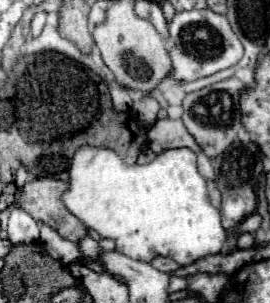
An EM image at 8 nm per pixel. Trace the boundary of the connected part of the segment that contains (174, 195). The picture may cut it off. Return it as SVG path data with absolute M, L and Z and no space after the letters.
M85 144L73 156L69 192L63 194L63 202L67 210L87 228L99 232L103 238L113 238L116 251L147 263L151 263L155 257L163 256L173 258L179 266L187 266L197 258L219 254L227 238L221 223L221 212L209 202L207 182L197 170L197 154L189 148L165 150L149 164L127 166L111 148Z

